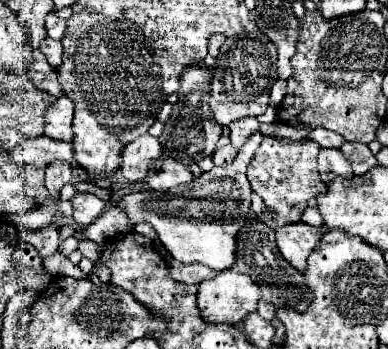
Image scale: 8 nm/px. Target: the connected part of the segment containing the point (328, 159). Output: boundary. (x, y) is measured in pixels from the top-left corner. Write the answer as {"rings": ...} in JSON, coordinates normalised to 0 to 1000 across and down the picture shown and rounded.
{"rings":[[[827,424],[817,458],[822,458],[822,499],[838,527],[848,527],[863,504],[879,504],[879,510],[910,504],[910,481],[889,458],[874,424]]]}

